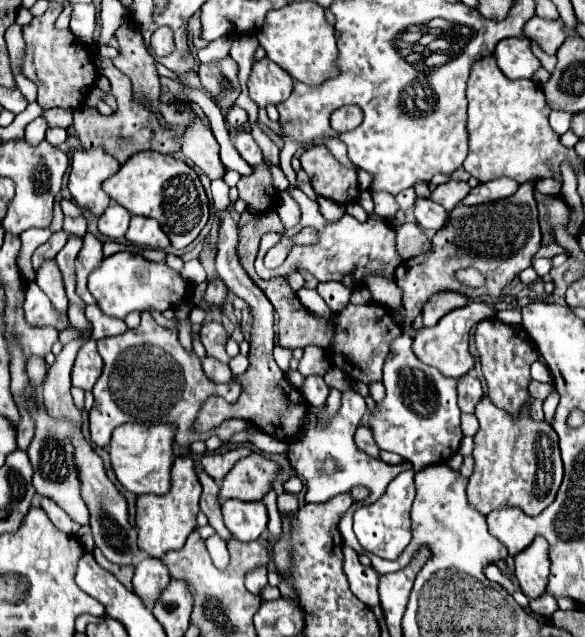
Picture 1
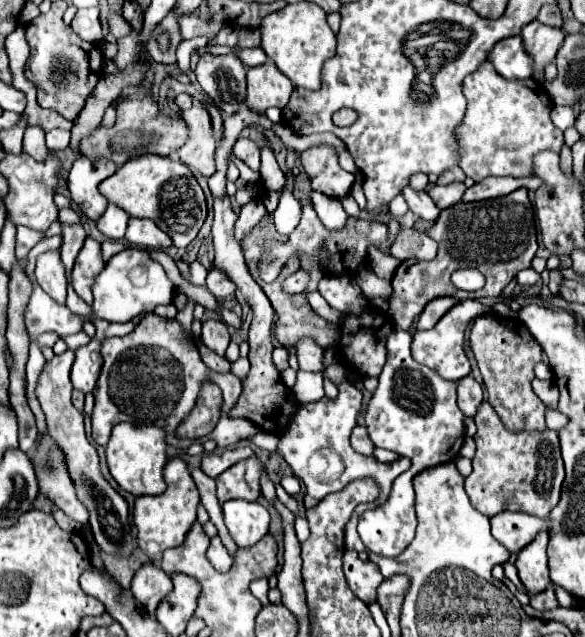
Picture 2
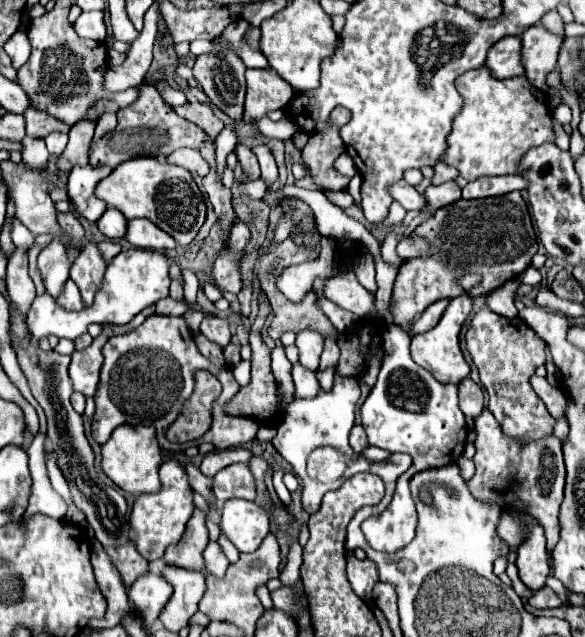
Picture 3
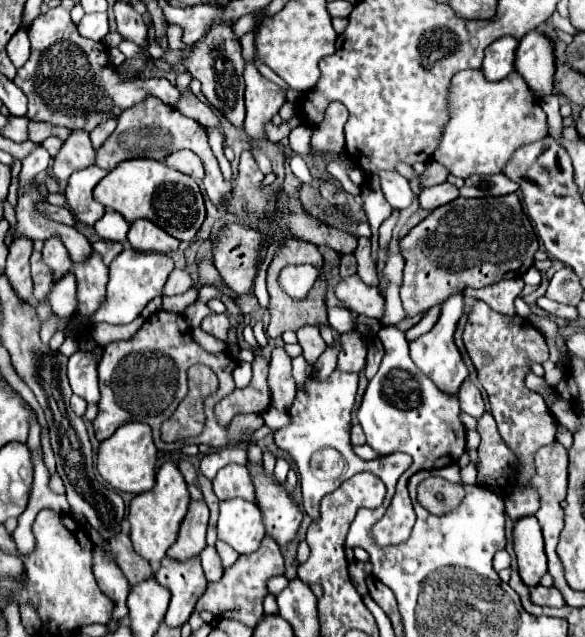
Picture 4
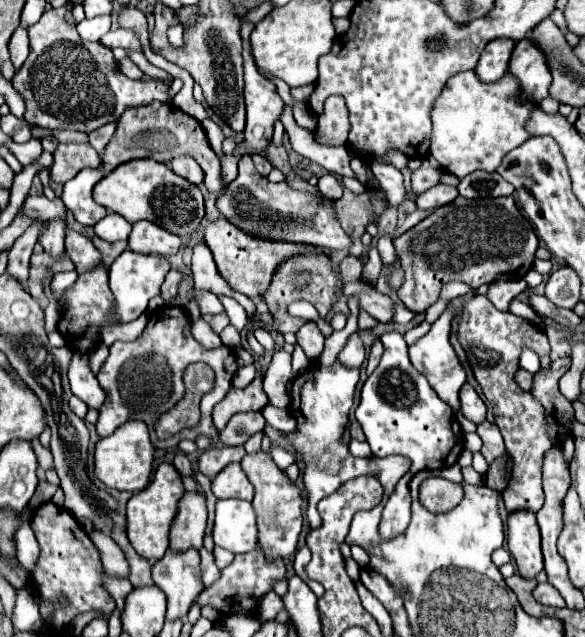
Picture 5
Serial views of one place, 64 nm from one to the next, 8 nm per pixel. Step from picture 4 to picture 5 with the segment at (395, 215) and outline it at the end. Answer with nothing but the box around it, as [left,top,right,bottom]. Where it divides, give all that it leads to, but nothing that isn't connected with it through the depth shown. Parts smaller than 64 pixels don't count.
[378,234,396,266]

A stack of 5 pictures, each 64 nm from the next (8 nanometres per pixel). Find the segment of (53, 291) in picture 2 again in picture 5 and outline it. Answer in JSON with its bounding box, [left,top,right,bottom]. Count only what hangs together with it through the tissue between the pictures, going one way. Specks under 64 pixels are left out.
[38,220,66,260]

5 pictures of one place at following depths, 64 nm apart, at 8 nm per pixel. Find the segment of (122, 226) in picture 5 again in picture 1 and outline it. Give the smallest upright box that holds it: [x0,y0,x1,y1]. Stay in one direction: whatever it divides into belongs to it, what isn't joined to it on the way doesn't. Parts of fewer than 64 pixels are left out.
[98,202,130,240]

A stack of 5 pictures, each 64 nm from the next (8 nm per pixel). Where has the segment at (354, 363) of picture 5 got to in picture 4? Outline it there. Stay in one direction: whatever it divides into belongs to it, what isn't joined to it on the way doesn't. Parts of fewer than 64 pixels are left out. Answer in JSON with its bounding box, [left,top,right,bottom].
[338,332,366,372]

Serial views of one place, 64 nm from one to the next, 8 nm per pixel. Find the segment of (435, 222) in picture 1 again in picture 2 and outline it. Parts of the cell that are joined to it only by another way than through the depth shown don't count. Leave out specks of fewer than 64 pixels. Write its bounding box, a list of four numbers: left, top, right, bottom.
[402,186,440,224]

